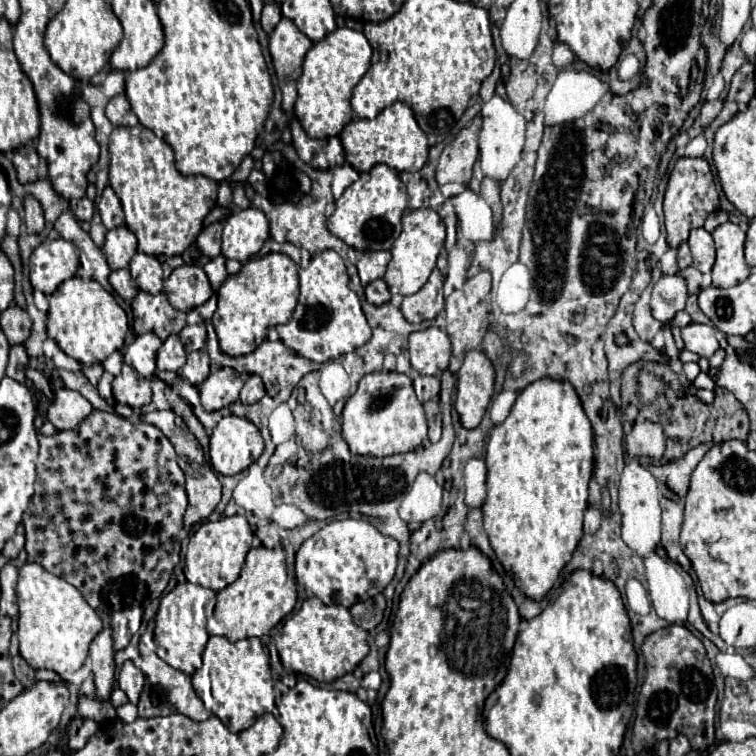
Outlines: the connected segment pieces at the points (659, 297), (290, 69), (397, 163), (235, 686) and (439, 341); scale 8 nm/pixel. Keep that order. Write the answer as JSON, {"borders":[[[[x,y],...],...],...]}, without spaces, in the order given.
{"borders":[[[[678,273],[662,275],[652,289],[650,307],[654,317],[658,317],[658,321],[666,325],[678,311],[684,309],[686,299],[688,299],[688,289],[686,289],[684,277]]],[[[282,19],[270,35],[270,55],[278,85],[282,89],[282,109],[292,113],[296,101],[296,81],[302,73],[302,61],[312,41],[290,21]]],[[[394,103],[380,111],[374,119],[350,121],[342,133],[340,141],[346,153],[346,161],[360,173],[370,171],[378,163],[386,163],[396,171],[420,171],[428,159],[428,139],[418,127],[412,109],[406,103]]],[[[210,637],[202,653],[202,669],[192,675],[196,695],[204,701],[206,709],[212,711],[232,733],[248,729],[260,715],[275,708],[275,689],[270,657],[264,651],[260,639],[248,637],[230,643],[226,637]]],[[[438,327],[414,331],[410,335],[410,363],[418,373],[442,375],[452,357],[450,337]]]]}

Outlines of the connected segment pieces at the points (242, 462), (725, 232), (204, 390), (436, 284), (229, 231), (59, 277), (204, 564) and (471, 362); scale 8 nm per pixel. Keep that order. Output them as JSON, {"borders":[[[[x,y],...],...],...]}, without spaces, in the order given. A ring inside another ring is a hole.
{"borders":[[[[224,417],[210,437],[210,463],[222,475],[238,475],[248,469],[264,451],[258,427],[242,417]]],[[[732,221],[718,225],[712,233],[716,241],[716,263],[712,267],[714,285],[736,285],[750,275],[750,267],[744,261],[746,233]]],[[[230,367],[214,369],[208,375],[208,379],[198,387],[202,407],[206,411],[218,411],[222,407],[236,403],[242,385],[244,381],[236,369],[230,369]]],[[[438,269],[432,271],[428,283],[418,293],[404,297],[400,311],[408,323],[422,323],[426,319],[434,319],[444,311],[442,275]]],[[[248,207],[244,211],[234,211],[226,225],[224,225],[224,233],[222,233],[222,255],[226,259],[236,259],[236,261],[248,261],[250,255],[256,255],[264,241],[268,239],[270,235],[270,221],[266,217],[266,213],[262,209],[256,209],[256,207]]],[[[44,239],[30,257],[30,283],[44,295],[52,295],[54,289],[74,277],[78,269],[80,251],[66,239]]],[[[244,515],[224,517],[224,519],[218,519],[214,523],[208,521],[190,537],[188,553],[184,558],[184,561],[186,561],[184,575],[190,583],[220,591],[220,589],[228,587],[230,583],[234,583],[238,579],[240,569],[242,569],[244,559],[246,559],[246,553],[260,545],[261,541],[250,529]]],[[[482,349],[466,351],[462,367],[458,371],[458,387],[456,387],[456,403],[454,403],[464,427],[474,429],[480,425],[482,415],[486,413],[486,407],[492,399],[492,393],[494,393],[494,363]]]]}

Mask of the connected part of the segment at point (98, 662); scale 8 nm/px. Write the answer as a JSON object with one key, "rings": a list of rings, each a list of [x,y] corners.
{"rings":[[[106,625],[90,645],[90,659],[92,659],[92,673],[96,683],[96,695],[100,701],[108,701],[114,683],[114,647],[112,647],[112,627]]]}

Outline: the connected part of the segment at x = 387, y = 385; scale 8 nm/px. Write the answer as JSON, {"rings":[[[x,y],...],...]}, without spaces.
{"rings":[[[368,373],[362,377],[358,391],[346,401],[342,411],[342,437],[352,453],[388,457],[412,451],[426,439],[426,415],[418,401],[412,379],[402,373]]]}

